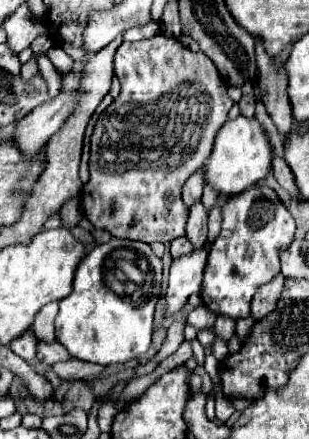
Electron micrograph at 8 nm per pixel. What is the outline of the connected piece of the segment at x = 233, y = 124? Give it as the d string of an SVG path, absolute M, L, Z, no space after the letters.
M245 116L227 120L215 138L213 152L207 158L203 170L205 170L205 184L209 184L217 194L223 196L241 194L259 180L263 180L265 174L271 170L271 146L261 124L255 118L249 120Z

